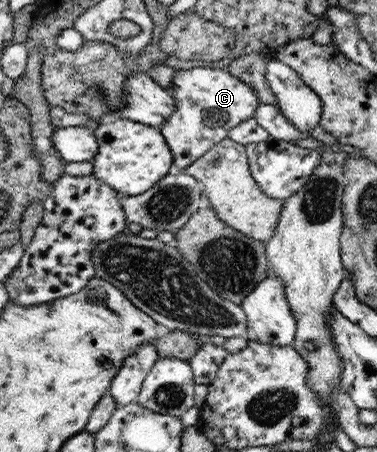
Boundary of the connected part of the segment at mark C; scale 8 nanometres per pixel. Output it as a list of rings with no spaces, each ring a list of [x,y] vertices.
[[[225,68],[175,70],[173,89],[168,91],[175,98],[175,111],[160,126],[159,131],[174,152],[176,171],[184,171],[219,142],[230,137],[230,131],[241,122],[254,117],[261,104],[259,95],[255,94],[253,88]]]

